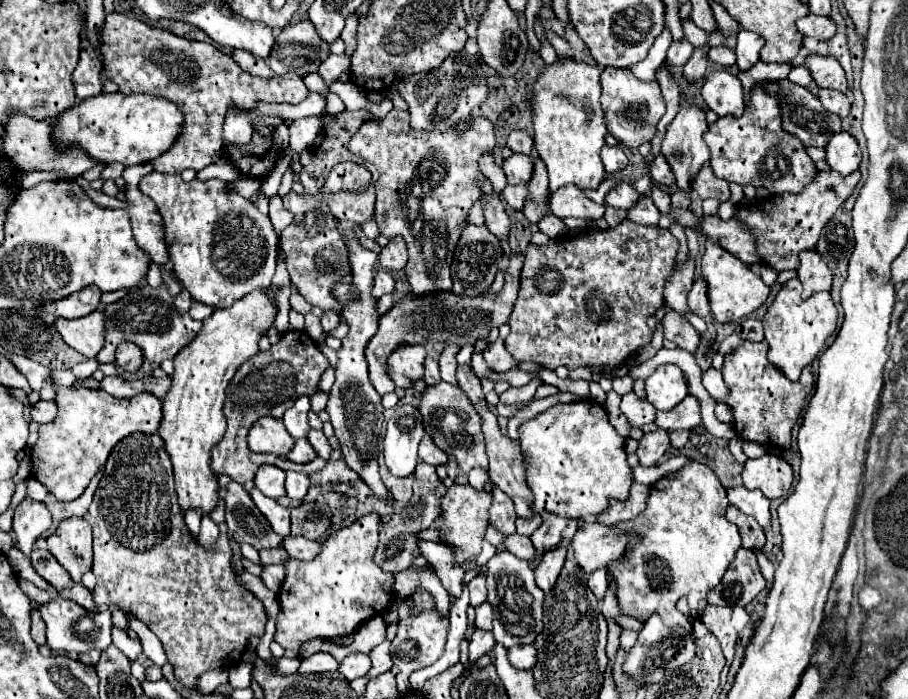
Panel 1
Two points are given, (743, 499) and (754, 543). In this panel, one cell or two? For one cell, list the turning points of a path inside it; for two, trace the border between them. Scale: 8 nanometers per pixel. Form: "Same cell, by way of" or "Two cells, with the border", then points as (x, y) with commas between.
Two cells, with the border (729, 505), (735, 506), (741, 512), (755, 517), (756, 522), (758, 522), (758, 524), (765, 531)

